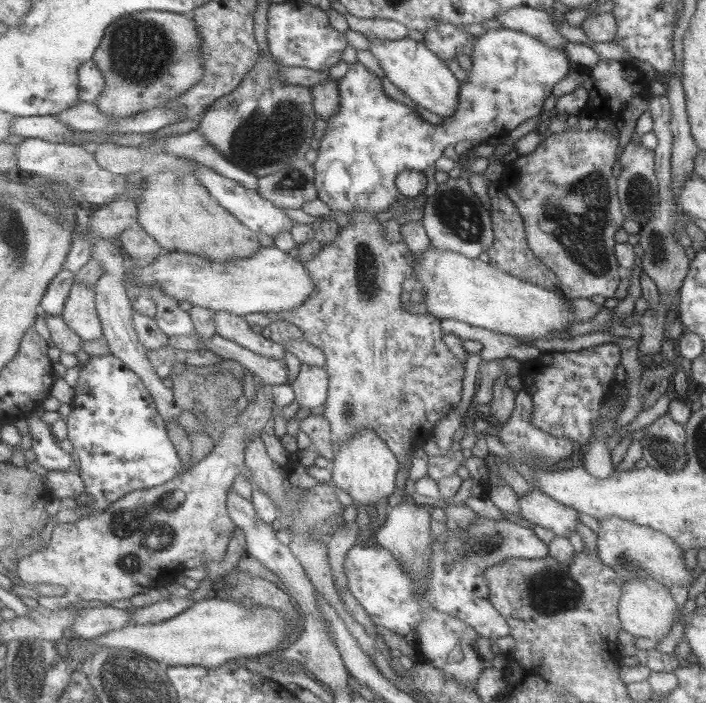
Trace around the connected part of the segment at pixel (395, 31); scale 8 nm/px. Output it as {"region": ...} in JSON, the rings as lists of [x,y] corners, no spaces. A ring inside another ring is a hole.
{"region":[[[345,14],[350,28],[362,32],[369,40],[401,40],[409,36],[409,27],[397,20],[384,18],[359,18]]]}

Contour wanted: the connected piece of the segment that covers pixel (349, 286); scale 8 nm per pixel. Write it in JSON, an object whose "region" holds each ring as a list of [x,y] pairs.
{"region":[[[359,211],[350,214],[351,221],[345,228],[342,228],[335,242],[325,245],[317,257],[305,264],[305,268],[309,270],[309,274],[316,280],[316,292],[314,292],[312,298],[305,304],[293,310],[286,310],[285,312],[279,313],[279,321],[286,321],[298,327],[304,334],[304,339],[318,346],[325,353],[327,359],[325,367],[330,376],[330,383],[329,396],[324,406],[323,415],[330,423],[334,451],[339,449],[344,442],[351,440],[358,432],[363,432],[366,428],[372,428],[398,456],[401,467],[410,468],[413,452],[419,450],[419,448],[423,448],[424,443],[429,440],[432,434],[435,423],[439,422],[439,420],[460,401],[461,382],[463,382],[463,364],[461,364],[457,356],[445,346],[440,328],[441,320],[429,314],[413,314],[413,312],[409,312],[409,310],[405,309],[405,305],[401,302],[401,296],[404,295],[403,286],[401,286],[401,284],[408,278],[414,276],[415,268],[413,268],[413,265],[415,265],[415,257],[411,254],[411,250],[409,250],[409,246],[407,246],[405,242],[391,243],[391,241],[387,239],[387,235],[385,235],[385,227],[383,227],[384,222],[377,219],[375,220],[374,217],[375,215],[359,213]]]}

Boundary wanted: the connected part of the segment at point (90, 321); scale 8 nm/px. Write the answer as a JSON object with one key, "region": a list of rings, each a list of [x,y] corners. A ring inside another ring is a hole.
{"region":[[[75,284],[66,302],[63,315],[67,325],[77,332],[83,341],[99,340],[104,336],[94,286]]]}

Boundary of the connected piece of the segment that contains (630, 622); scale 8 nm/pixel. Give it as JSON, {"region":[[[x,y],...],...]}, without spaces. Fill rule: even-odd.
{"region":[[[638,578],[621,584],[621,594],[618,600],[618,619],[621,630],[636,638],[649,638],[661,641],[671,630],[673,618],[678,613],[678,606],[668,589],[652,578]]]}

